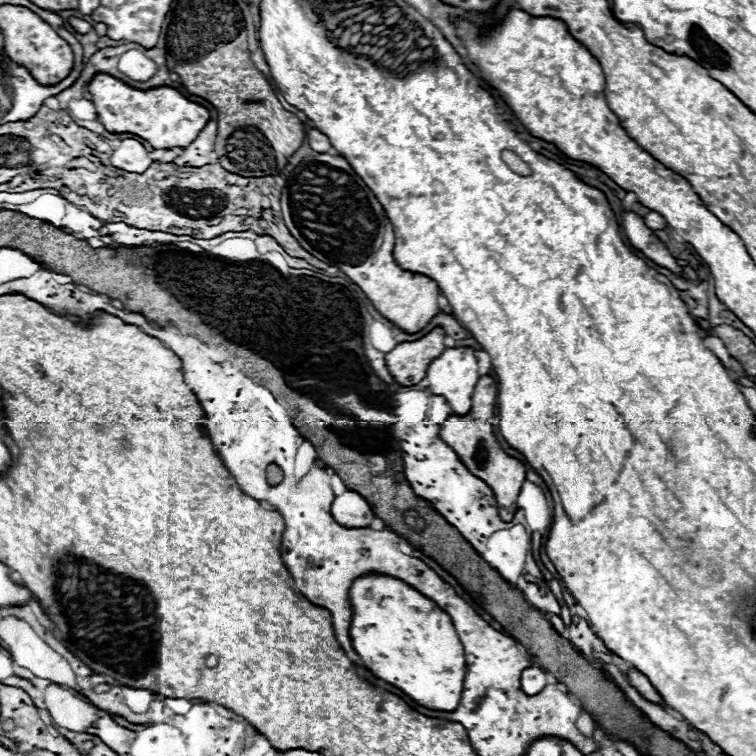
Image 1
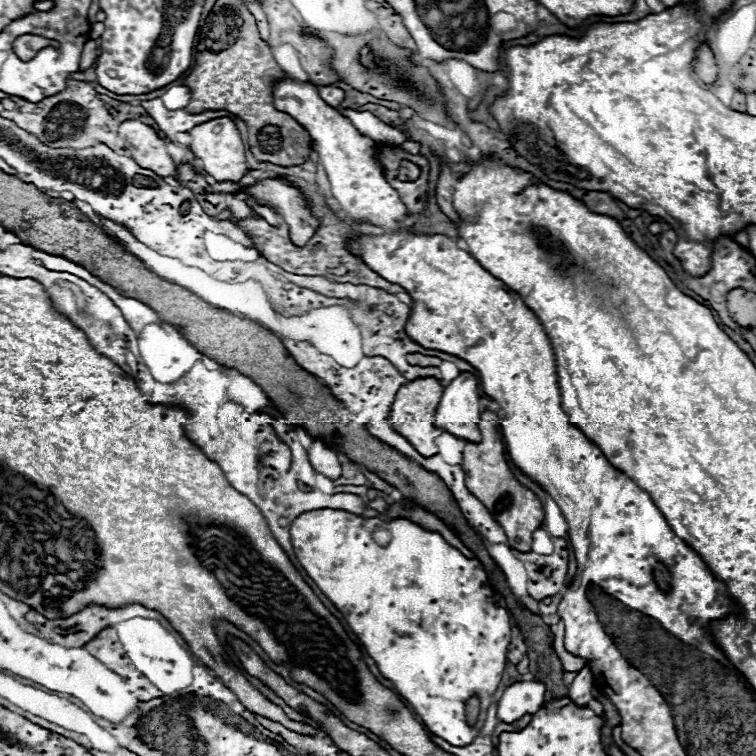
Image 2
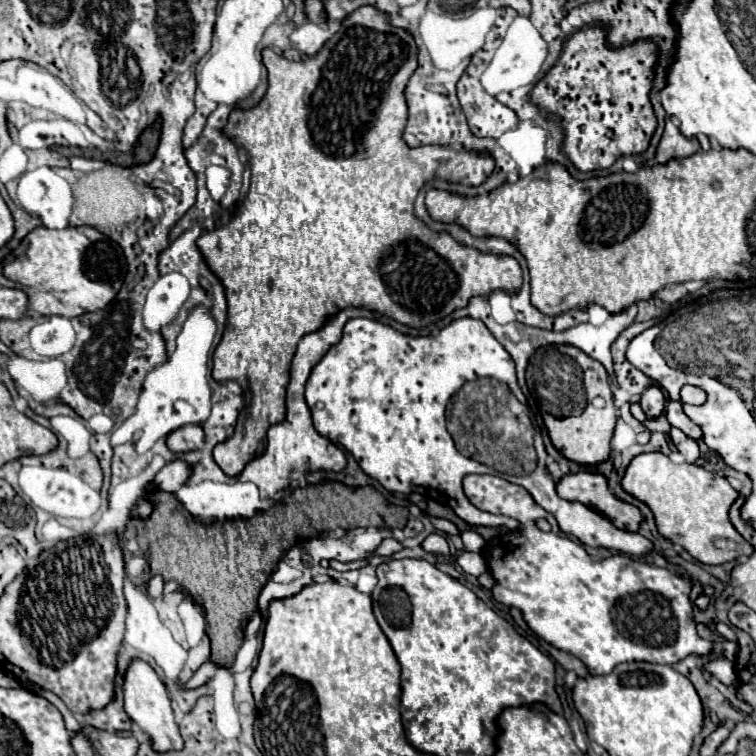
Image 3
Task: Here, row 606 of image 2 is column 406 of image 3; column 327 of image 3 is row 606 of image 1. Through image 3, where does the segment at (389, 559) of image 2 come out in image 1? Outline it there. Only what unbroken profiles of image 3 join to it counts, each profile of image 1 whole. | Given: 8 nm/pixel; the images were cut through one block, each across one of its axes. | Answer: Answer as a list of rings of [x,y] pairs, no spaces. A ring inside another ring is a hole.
[[[370,574],[354,580],[350,600],[354,606],[350,638],[364,666],[426,708],[454,710],[464,690],[466,658],[452,618],[430,598],[390,576]]]

